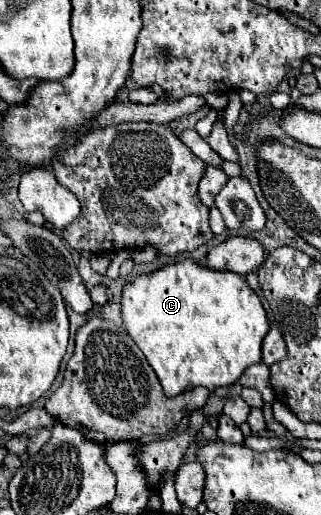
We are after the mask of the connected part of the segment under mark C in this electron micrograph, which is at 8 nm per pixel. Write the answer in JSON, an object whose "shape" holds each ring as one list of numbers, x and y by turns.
{"shape":[[193,259,169,263,153,273,139,273,133,281,127,281,121,295,121,317,127,333,143,351,169,397,199,385,213,391,215,387,235,383,249,365,261,361,261,341,269,331,265,309,255,291,249,289,245,277,233,271,213,271]]}

